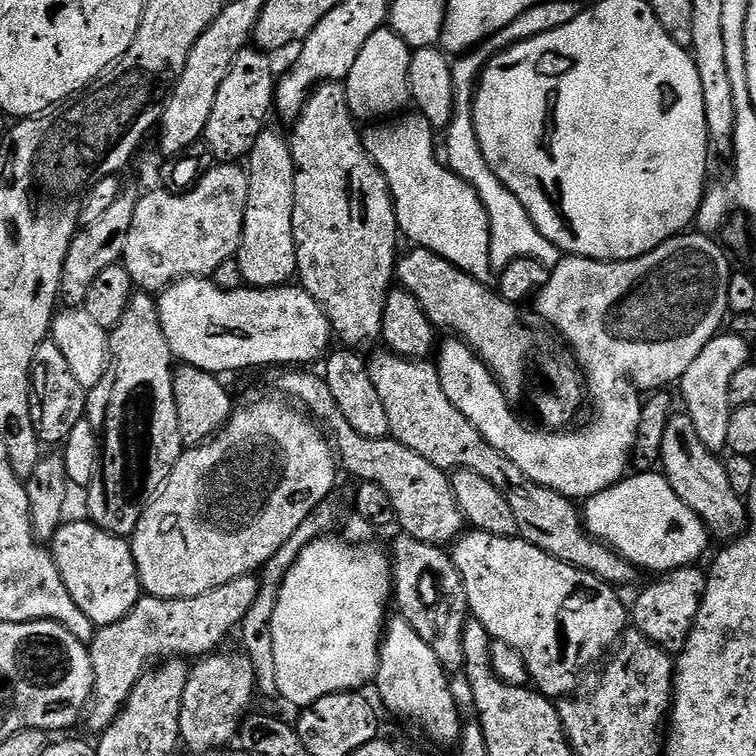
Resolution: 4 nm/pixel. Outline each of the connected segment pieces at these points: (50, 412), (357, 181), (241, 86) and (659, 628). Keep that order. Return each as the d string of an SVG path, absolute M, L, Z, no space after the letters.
M52 339L44 340L38 350L34 350L30 382L30 418L34 418L34 430L41 445L63 445L70 430L74 430L74 426L85 419L87 406L86 389L78 382L78 378L74 378L62 350L58 350Z
M325 82L312 89L302 114L294 121L296 129L290 132L296 167L294 238L298 280L327 314L335 339L352 350L360 350L363 344L372 344L375 340L377 343L381 339L386 298L393 287L398 263L396 236L401 235L386 178L370 154L366 154L361 129L356 127L358 121L348 105L343 83Z
M249 46L239 52L230 66L222 86L218 86L218 98L214 98L214 110L210 122L206 122L202 140L212 151L213 161L240 162L250 154L258 134L269 123L268 112L273 111L276 99L277 77L272 77L272 64L265 53Z
M689 566L676 568L653 580L656 581L649 588L641 590L636 605L631 605L631 623L635 631L650 638L650 642L654 642L662 651L679 654L694 630L698 610L702 610L702 598L706 594L708 573L703 567L700 569L700 566Z

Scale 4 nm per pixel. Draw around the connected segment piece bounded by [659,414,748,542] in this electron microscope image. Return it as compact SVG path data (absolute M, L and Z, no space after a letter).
M674 414L666 426L666 435L662 438L662 454L659 467L662 474L672 484L674 494L694 510L708 527L709 533L720 542L740 539L748 530L748 506L745 497L734 494L730 478L724 469L725 461L717 453L711 452L698 438L694 422L687 414Z

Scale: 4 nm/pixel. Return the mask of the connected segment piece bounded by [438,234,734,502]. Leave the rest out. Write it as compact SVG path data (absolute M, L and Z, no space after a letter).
M681 234L676 236L673 240L668 240L662 246L650 250L650 254L642 254L633 260L591 260L585 256L565 255L560 263L552 269L550 282L546 282L546 286L542 286L542 290L534 297L536 312L545 320L541 321L568 345L586 381L587 395L590 397L591 403L592 400L596 403L596 421L589 428L584 428L581 432L572 432L576 430L539 430L540 432L535 432L534 429L527 428L516 417L515 410L508 405L511 404L510 398L500 389L500 383L492 375L492 371L459 338L448 338L452 340L446 341L445 344L443 341L438 348L438 357L440 356L440 360L438 359L438 371L440 373L440 381L442 382L442 390L446 390L446 398L450 398L450 402L454 402L456 409L477 428L482 434L482 438L486 438L486 442L490 442L490 446L494 446L494 450L506 454L506 458L510 458L510 462L514 462L514 466L518 466L518 470L522 470L522 474L526 474L526 478L530 478L534 482L538 482L542 486L546 486L550 490L554 490L558 494L567 496L576 502L583 502L588 497L606 490L610 485L617 484L619 480L624 479L632 463L632 449L636 446L636 435L638 434L638 426L640 425L640 409L642 407L642 395L640 396L640 392L652 394L657 390L667 389L669 387L667 384L675 385L679 382L686 374L686 370L690 370L690 362L694 362L694 358L698 358L698 354L702 354L704 347L721 331L720 323L723 322L724 316L726 320L726 317L729 315L726 290L730 290L730 278L734 271L734 265L728 261L729 253L719 243L716 245L712 241L715 239L711 235L692 235Z

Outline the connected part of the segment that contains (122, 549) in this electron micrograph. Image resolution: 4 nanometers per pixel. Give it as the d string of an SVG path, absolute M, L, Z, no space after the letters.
M87 518L71 520L61 524L50 541L58 574L62 574L62 582L66 582L70 598L78 602L78 610L82 610L82 614L86 614L97 628L122 622L122 618L134 610L142 595L131 543L123 536L103 532Z

